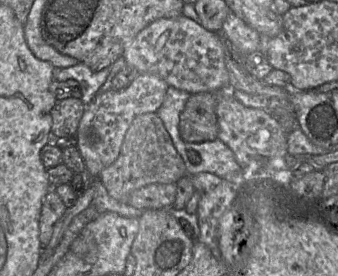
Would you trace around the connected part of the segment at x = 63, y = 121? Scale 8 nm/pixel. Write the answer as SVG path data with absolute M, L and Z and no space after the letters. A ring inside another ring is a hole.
M72 96L57 100L51 110L51 140L75 136L85 107L81 99Z

